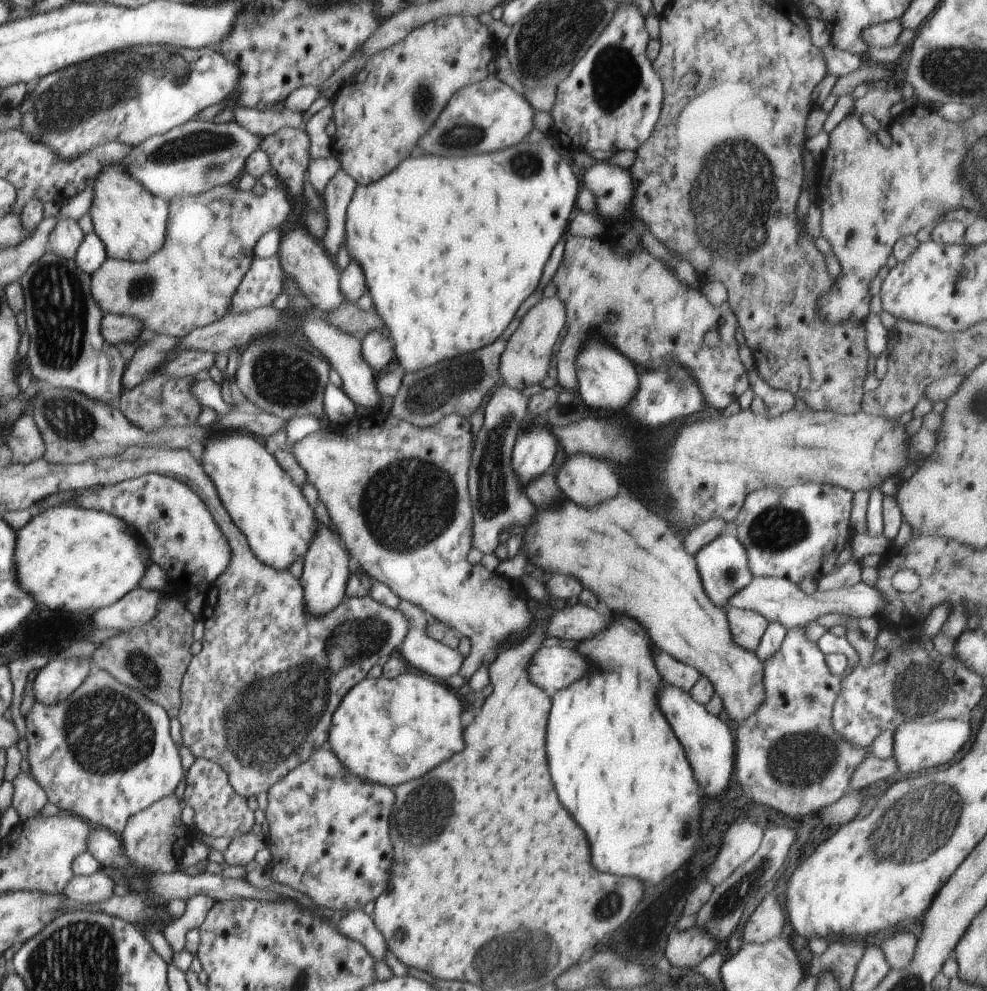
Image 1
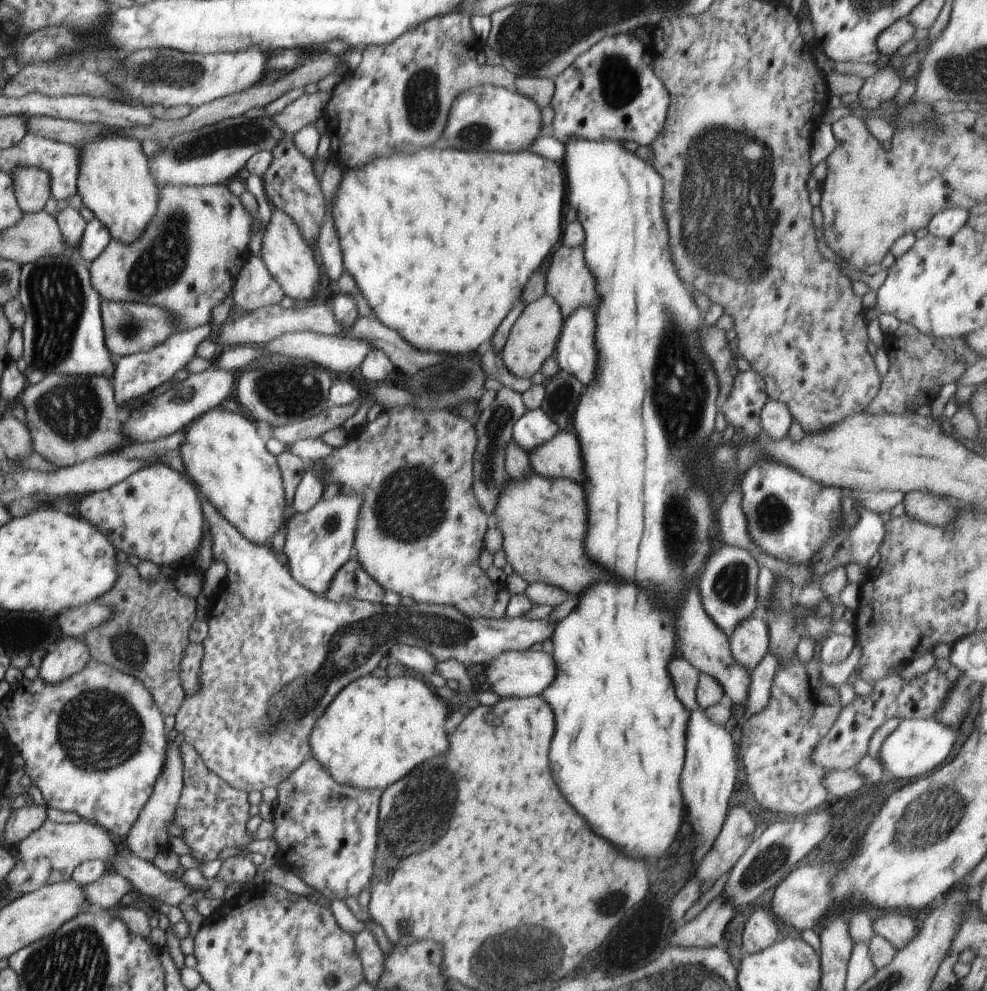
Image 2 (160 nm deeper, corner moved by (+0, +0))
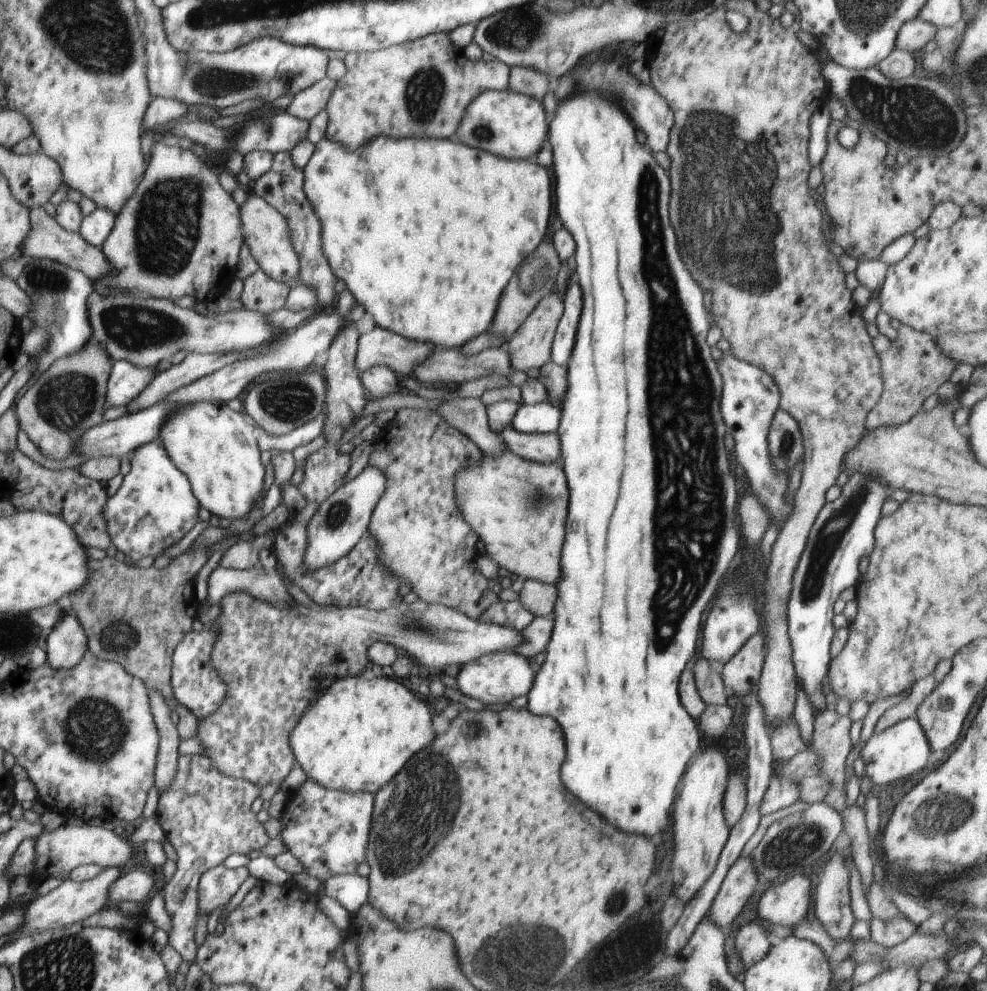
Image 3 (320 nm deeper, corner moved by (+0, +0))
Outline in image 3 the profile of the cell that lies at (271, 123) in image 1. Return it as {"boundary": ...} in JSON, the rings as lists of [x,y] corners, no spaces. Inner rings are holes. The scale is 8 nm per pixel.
{"boundary":[[[325,77],[307,90],[296,94],[292,98],[292,104],[286,110],[287,114],[294,116],[294,118],[300,118],[300,120],[311,121],[322,110],[326,109],[336,84],[336,81]]]}

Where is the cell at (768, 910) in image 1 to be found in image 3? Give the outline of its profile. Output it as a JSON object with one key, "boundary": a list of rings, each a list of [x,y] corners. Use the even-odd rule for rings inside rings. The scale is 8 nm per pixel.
{"boundary":[[[748,924],[738,930],[735,946],[746,970],[768,954],[772,946],[768,934],[762,926],[756,924]]]}

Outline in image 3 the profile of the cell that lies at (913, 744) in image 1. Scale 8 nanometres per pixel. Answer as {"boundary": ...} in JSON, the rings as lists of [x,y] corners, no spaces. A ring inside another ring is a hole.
{"boundary":[[[914,716],[900,721],[885,731],[872,733],[861,749],[861,756],[865,764],[864,772],[870,777],[873,784],[884,786],[907,776],[914,776],[924,766],[928,766],[932,750],[922,725]]]}

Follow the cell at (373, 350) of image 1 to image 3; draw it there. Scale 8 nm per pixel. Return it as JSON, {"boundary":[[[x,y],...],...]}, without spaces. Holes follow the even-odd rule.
{"boundary":[[[376,365],[365,370],[359,377],[364,390],[375,398],[384,398],[390,393],[401,392],[401,378],[388,367]]]}

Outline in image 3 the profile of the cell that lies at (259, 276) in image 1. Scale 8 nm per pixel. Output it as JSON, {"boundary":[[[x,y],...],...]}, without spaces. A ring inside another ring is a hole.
{"boundary":[[[258,269],[243,280],[240,300],[247,309],[257,310],[268,315],[285,307],[292,285],[270,278]]]}

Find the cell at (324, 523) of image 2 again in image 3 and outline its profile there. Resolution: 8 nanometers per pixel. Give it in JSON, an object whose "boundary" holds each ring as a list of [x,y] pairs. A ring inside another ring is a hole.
{"boundary":[[[368,464],[350,482],[333,492],[313,514],[307,527],[309,545],[305,554],[305,565],[309,571],[322,568],[342,559],[355,548],[355,544],[368,534],[374,507],[383,497],[387,476],[382,469]]]}

